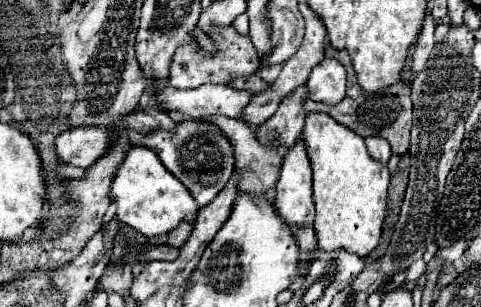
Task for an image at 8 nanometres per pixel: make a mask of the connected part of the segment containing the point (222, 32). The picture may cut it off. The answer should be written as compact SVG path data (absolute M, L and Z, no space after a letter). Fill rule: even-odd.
M232 27L218 29L218 33L210 33L214 43L218 45L218 53L212 57L204 49L196 47L182 47L174 55L174 63L170 67L170 85L176 89L192 89L204 83L228 83L232 77L250 75L258 69L258 53L252 45L250 37L238 35Z

